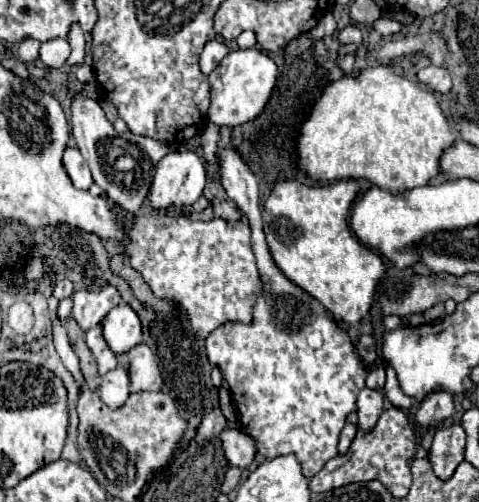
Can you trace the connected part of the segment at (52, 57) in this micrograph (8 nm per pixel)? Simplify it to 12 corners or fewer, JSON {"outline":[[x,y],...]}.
{"outline":[[62,38],[40,46],[40,60],[60,68],[70,56],[70,44]]}

